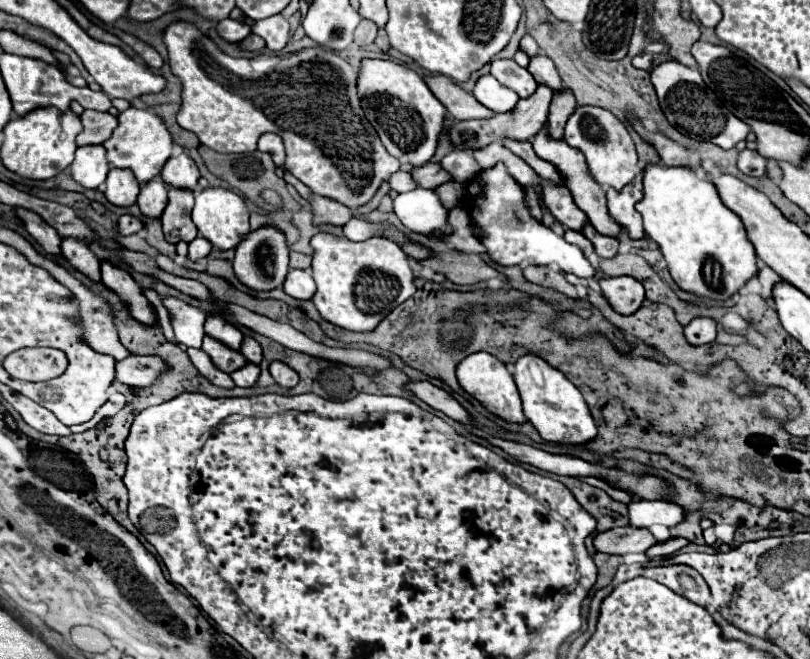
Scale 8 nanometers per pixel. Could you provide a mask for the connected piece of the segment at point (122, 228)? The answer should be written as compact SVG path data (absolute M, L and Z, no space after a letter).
M125 213L125 215L121 215L121 217L119 217L119 233L121 233L121 235L137 233L137 231L141 231L141 227L143 227L141 219L133 217L131 213Z

